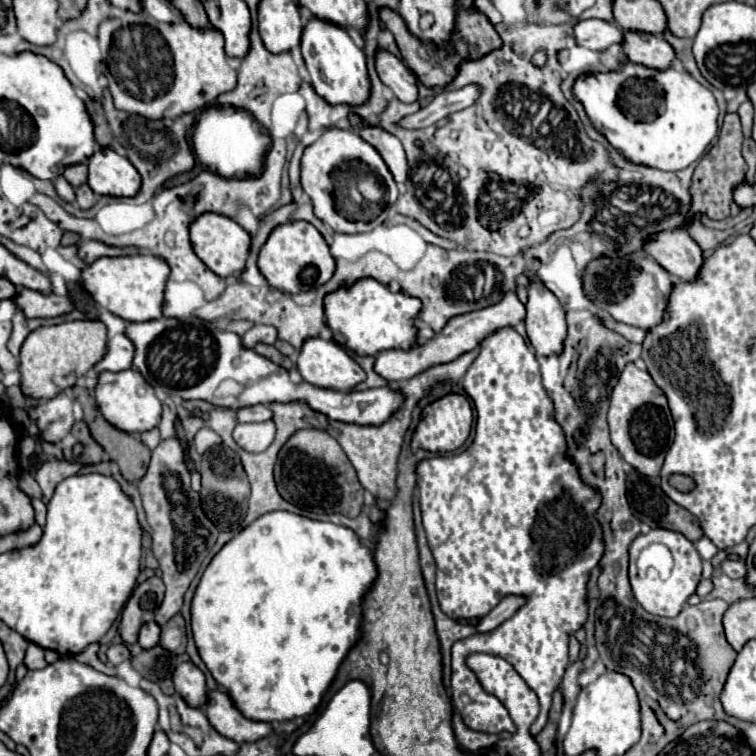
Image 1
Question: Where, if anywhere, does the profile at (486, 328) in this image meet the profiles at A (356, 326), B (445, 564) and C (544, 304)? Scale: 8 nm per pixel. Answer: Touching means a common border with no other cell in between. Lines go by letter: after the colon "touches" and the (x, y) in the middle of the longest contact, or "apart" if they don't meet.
A: touches (396, 348)
B: touches (495, 331)
C: touches (526, 311)

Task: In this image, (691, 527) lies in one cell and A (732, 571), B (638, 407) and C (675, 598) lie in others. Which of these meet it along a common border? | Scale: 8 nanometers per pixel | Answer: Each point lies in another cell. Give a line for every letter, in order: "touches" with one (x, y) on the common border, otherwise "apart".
A: apart
B: touches (642, 474)
C: touches (681, 534)

